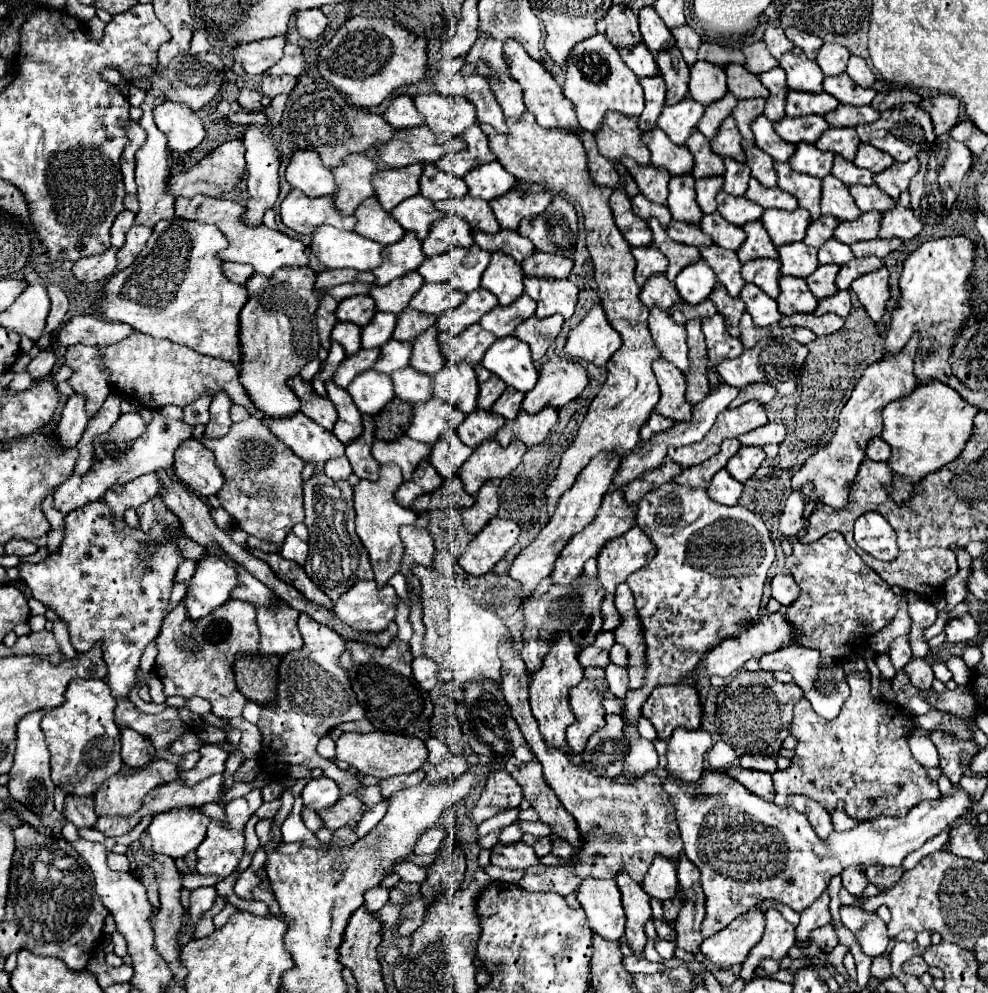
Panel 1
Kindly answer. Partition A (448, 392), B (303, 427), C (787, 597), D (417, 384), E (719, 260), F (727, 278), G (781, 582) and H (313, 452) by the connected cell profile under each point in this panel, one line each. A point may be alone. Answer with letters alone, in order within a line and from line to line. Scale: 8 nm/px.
A
B H
C G
D
E F

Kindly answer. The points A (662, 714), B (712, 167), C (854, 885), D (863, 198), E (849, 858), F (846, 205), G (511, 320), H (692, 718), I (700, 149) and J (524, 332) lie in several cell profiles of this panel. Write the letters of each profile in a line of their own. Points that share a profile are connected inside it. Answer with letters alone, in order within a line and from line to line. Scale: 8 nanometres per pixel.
A H
B I
C
D
E
F
G
J

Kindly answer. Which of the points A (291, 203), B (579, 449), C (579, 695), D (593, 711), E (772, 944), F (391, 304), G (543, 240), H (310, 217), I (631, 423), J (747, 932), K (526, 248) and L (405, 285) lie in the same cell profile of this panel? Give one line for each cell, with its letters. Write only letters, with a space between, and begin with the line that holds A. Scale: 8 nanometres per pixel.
A H
B I
C D
E
F L
G
J
K

